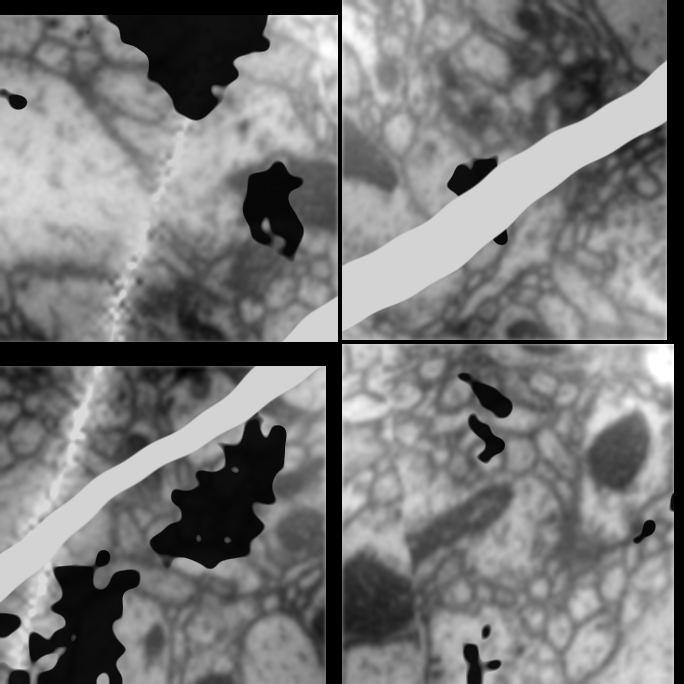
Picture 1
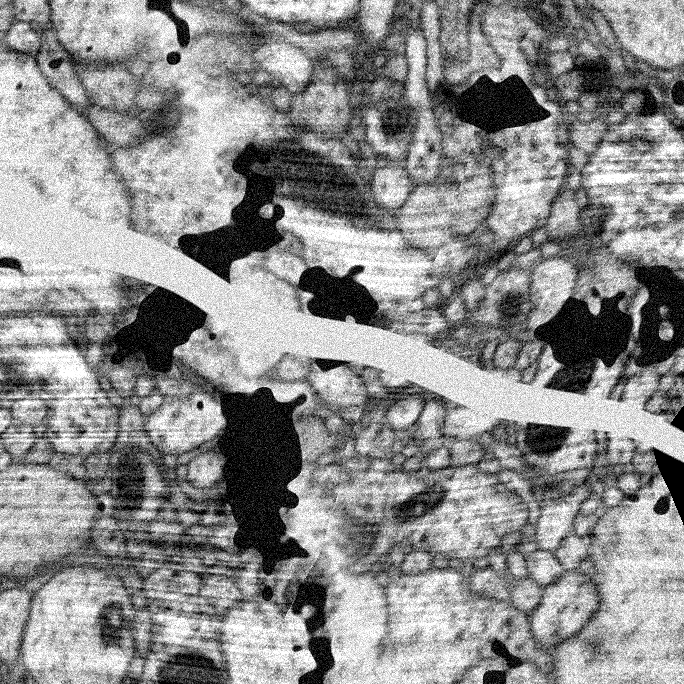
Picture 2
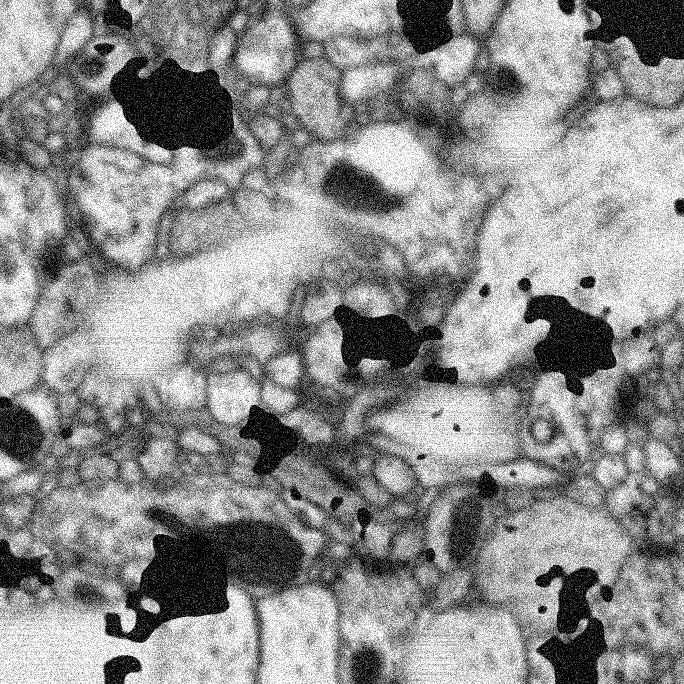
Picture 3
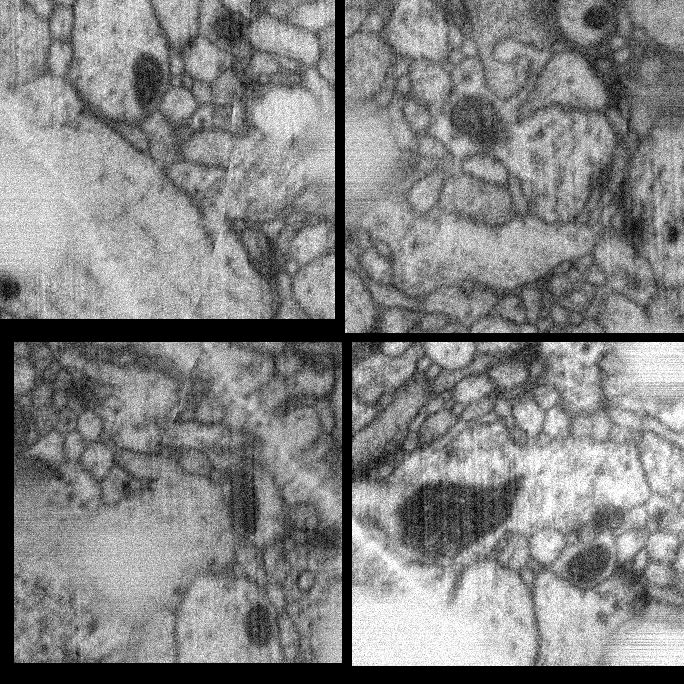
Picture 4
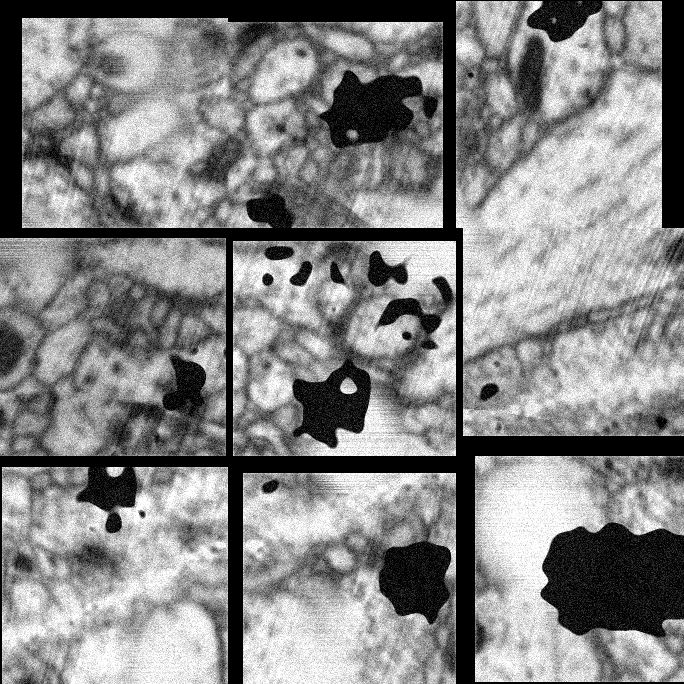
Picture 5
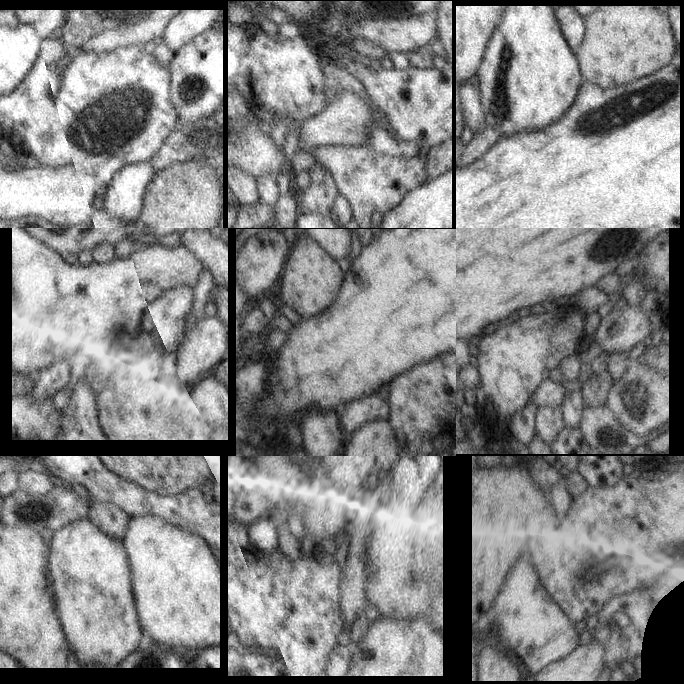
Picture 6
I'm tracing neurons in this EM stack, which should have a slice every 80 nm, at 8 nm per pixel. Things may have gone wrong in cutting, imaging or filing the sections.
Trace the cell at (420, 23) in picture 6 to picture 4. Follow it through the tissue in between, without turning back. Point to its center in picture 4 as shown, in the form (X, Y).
(265, 33)

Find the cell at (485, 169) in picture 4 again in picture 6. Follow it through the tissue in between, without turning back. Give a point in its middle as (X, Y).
(123, 198)

